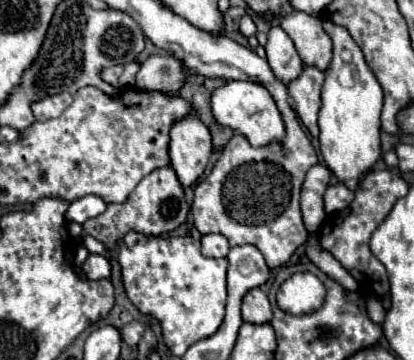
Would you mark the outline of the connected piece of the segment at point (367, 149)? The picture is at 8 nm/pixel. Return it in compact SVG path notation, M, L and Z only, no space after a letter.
M324 19L324 31L334 41L334 57L330 67L326 69L326 81L322 87L322 109L318 117L320 125L320 153L326 161L326 167L344 183L350 191L356 191L362 183L362 177L374 167L380 159L380 111L382 111L382 89L366 65L366 59L350 33L330 21Z

